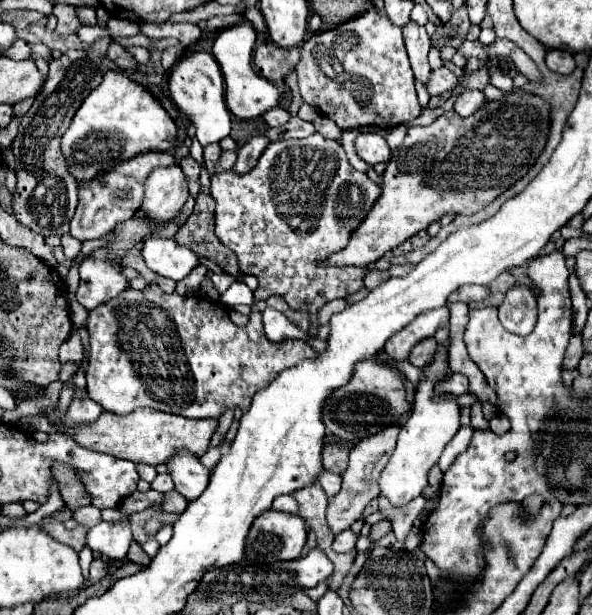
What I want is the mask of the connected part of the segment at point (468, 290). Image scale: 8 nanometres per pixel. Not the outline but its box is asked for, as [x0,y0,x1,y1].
[449,285,489,303]

